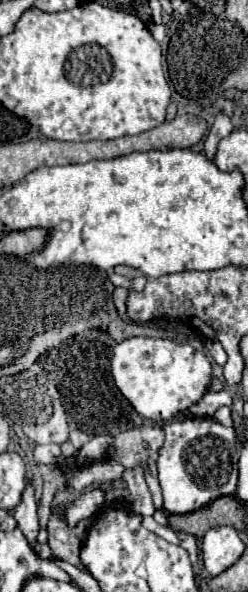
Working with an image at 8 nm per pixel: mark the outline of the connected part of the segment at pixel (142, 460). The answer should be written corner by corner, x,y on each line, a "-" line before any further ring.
143,425
119,433
113,445
109,447
109,457
119,461
123,467
143,465
145,479
153,493
153,503
157,511
163,511
163,493
157,479
157,457
161,445
163,445
163,429
159,425

